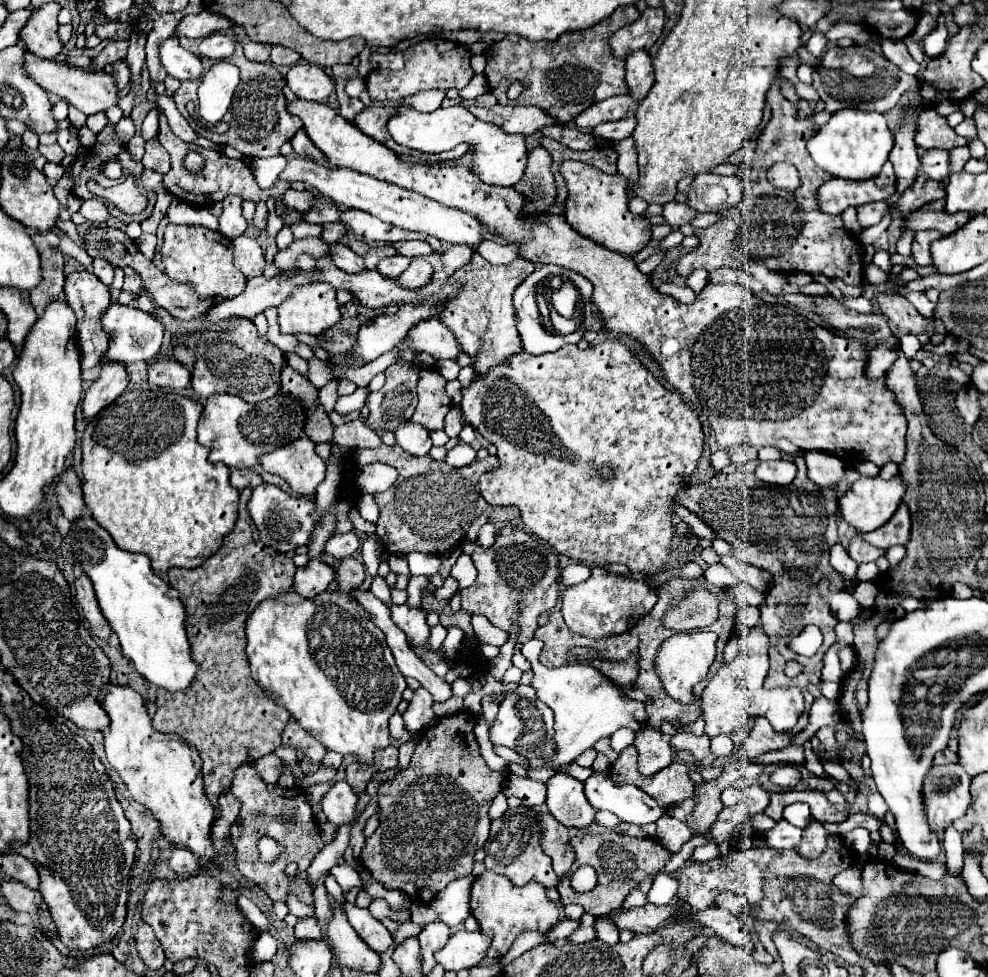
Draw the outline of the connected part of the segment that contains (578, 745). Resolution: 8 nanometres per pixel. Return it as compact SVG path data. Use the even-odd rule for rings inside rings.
M531 639L523 644L521 653L531 663L534 671L532 687L536 689L536 697L544 701L554 711L554 729L556 729L556 755L550 759L544 759L544 765L566 765L572 763L580 753L594 747L596 741L610 737L622 727L628 727L632 731L638 731L646 723L646 705L634 699L628 699L624 689L614 685L606 675L602 675L592 665L584 663L572 663L562 665L556 669L544 667L539 661L539 655L543 642Z

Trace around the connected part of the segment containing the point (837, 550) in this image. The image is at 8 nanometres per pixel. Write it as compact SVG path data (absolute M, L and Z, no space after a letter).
M836 543L830 549L830 563L836 571L840 571L846 577L846 591L850 591L850 587L856 585L856 567L858 567L858 563L850 559L848 551L840 543Z

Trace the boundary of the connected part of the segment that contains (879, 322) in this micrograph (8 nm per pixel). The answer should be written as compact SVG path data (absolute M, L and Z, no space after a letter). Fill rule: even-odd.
M828 293L826 297L812 297L812 301L818 307L818 313L826 319L828 327L838 333L846 333L846 337L856 337L856 329L860 329L862 325L877 325L879 327L878 333L870 335L870 339L874 339L874 341L882 341L892 333L884 317L876 313L864 315L850 311L832 293Z

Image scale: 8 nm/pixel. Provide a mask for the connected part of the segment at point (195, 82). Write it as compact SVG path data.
M201 78L184 81L181 83L180 88L178 89L178 97L180 98L191 98L197 105L197 89L199 87Z

